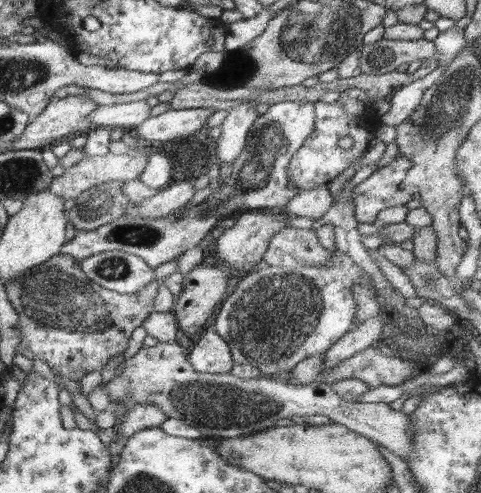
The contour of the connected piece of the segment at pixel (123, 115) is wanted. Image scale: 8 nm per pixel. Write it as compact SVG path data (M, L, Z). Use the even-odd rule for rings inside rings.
M145 100L128 104L100 105L89 114L89 121L95 128L135 129L150 117L151 106Z

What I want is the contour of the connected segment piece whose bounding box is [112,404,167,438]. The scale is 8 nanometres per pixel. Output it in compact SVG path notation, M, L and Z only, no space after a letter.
M136 404L127 410L121 418L121 423L116 423L112 429L128 438L139 430L158 428L166 417L157 404Z

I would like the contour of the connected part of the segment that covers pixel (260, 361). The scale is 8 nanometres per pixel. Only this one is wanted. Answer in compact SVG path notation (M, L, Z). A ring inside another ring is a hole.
M339 250L332 252L322 266L270 266L261 260L224 300L212 327L228 343L235 363L251 364L268 377L293 368L305 358L325 353L354 328L357 307L353 288L360 283L371 287L371 278Z

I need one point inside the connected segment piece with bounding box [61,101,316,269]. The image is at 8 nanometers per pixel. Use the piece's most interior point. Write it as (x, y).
(259, 181)

